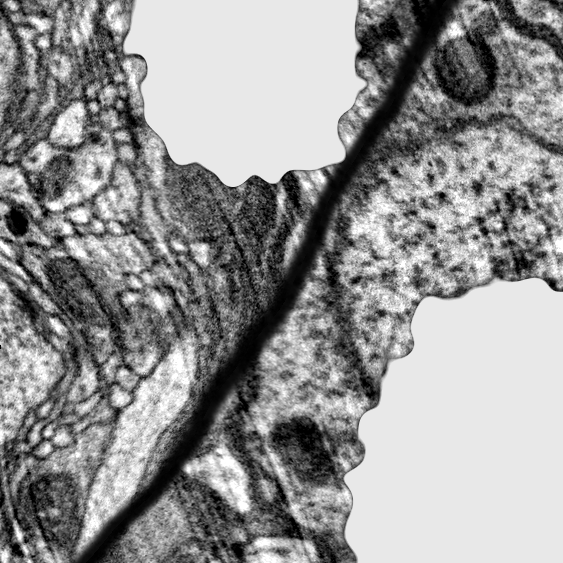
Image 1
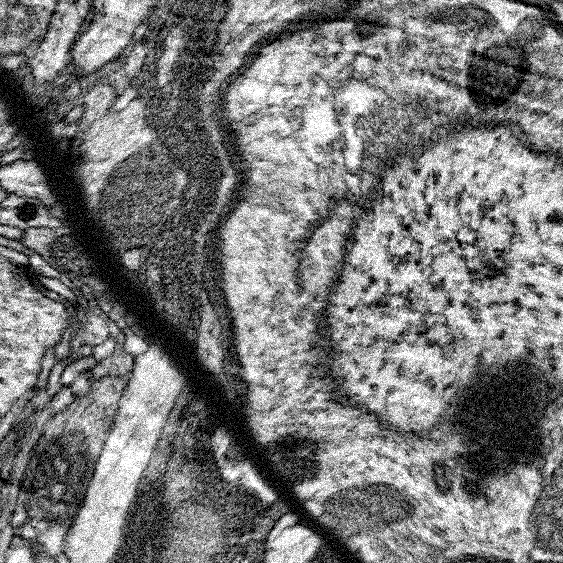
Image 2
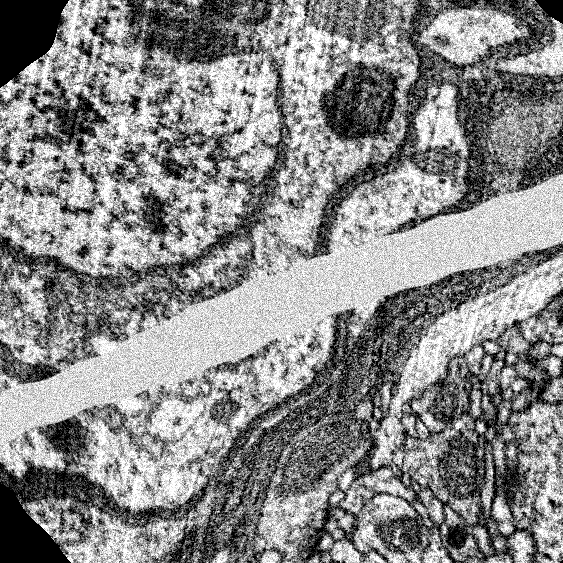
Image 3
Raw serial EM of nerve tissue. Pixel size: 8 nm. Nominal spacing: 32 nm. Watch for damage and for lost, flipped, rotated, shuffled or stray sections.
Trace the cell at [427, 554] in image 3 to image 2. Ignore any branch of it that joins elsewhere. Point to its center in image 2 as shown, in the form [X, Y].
[23, 178]

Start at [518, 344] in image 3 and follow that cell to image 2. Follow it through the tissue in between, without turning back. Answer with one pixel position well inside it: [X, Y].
[119, 363]

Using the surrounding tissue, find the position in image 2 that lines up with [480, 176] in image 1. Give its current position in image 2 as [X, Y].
[463, 186]

